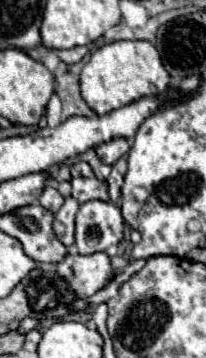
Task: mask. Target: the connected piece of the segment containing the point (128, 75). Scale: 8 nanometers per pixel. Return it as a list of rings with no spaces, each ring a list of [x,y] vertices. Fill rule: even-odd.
[[[116,41],[96,53],[84,65],[80,73],[82,99],[90,105],[96,115],[106,115],[114,109],[130,105],[142,97],[162,95],[170,87],[170,75],[166,73],[158,51],[148,41]]]

